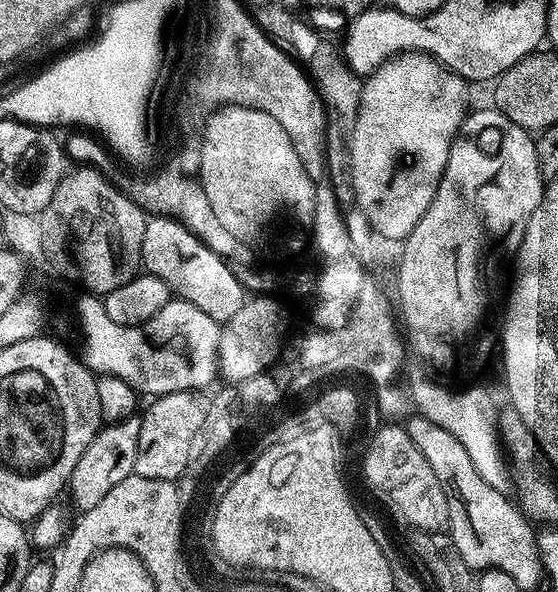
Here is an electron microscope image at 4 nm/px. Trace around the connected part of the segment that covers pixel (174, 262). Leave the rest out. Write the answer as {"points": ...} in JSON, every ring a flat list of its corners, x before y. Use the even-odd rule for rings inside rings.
{"points":[[152,216,148,220,147,234,141,239,141,255,146,272,165,282,178,300,193,303,205,311,209,319,226,323,241,311,245,300,244,285,195,234,188,232,183,225,173,223,170,217]]}

